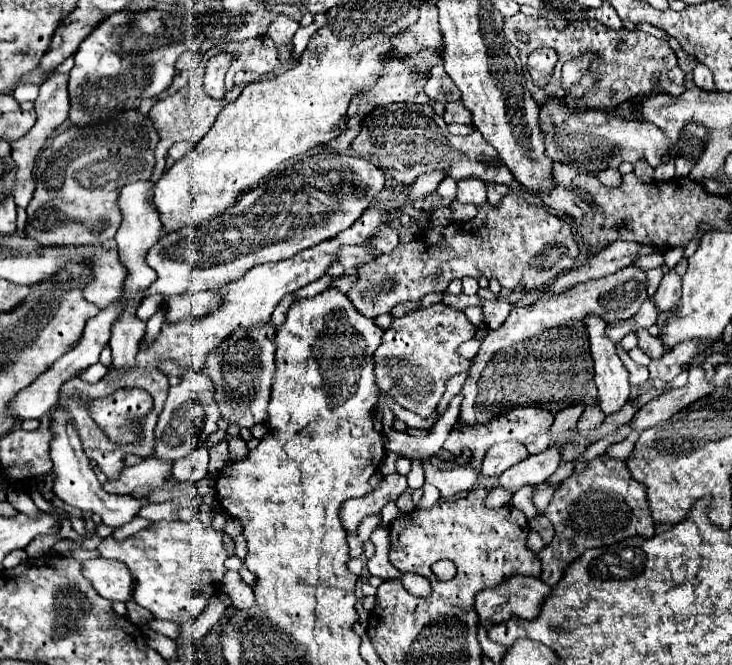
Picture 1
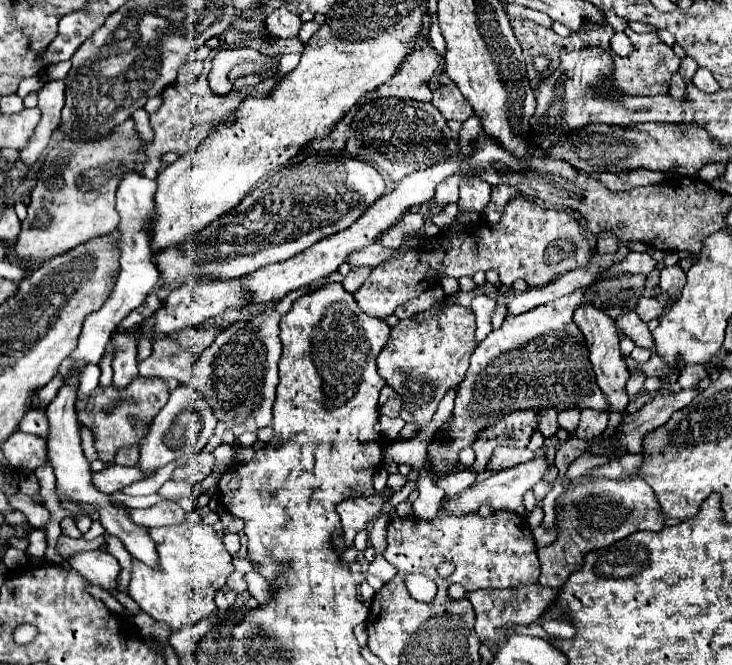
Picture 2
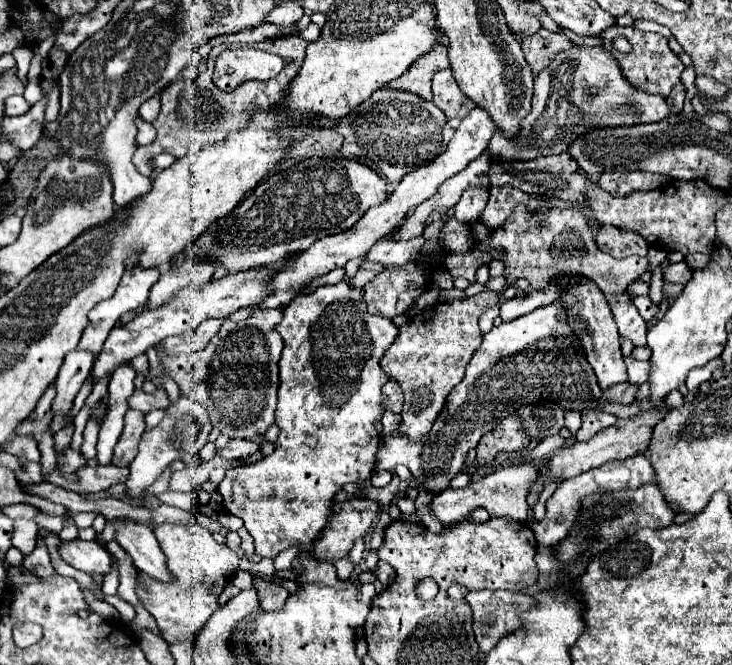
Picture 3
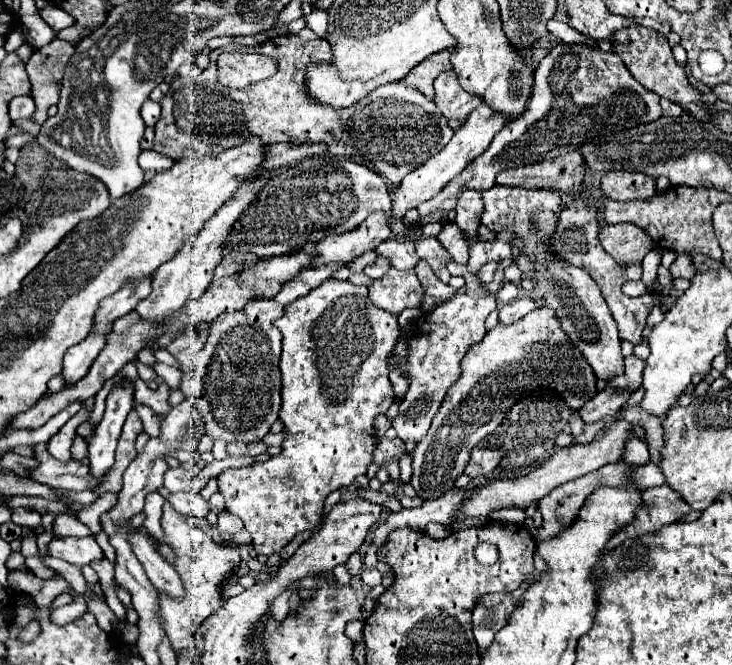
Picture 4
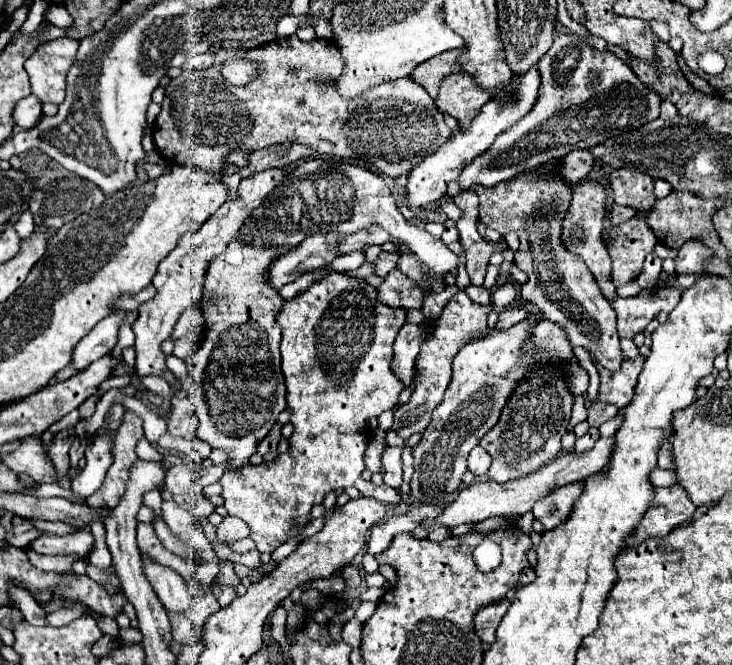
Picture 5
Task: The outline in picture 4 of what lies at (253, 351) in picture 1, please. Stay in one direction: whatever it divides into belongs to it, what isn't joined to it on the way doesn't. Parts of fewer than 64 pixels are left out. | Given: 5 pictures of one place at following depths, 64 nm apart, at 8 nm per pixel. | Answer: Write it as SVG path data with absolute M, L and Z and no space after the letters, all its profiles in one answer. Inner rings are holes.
M250 298L244 308L236 312L222 312L220 318L210 322L210 336L206 346L198 354L180 356L182 362L182 392L186 400L190 400L202 414L206 436L212 440L222 440L224 444L230 442L244 442L254 444L260 442L268 432L270 426L278 420L278 412L282 406L282 380L280 380L280 350L282 350L282 334L274 326L282 314L282 306L274 298Z

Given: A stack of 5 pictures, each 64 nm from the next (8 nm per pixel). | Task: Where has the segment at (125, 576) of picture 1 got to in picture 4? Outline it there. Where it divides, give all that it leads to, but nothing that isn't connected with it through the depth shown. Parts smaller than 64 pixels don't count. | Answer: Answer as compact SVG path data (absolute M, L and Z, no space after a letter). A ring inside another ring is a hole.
M94 536L86 538L54 538L48 544L48 554L62 558L70 564L84 566L96 558L102 558L102 550L96 544Z

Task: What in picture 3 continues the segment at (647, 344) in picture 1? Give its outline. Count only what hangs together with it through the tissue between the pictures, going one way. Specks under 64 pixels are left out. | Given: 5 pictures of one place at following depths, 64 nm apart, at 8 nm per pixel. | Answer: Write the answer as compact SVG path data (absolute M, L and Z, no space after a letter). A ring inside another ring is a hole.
M580 206L574 208L552 208L550 214L544 220L544 226L540 226L542 218L536 214L530 214L524 208L516 208L512 218L500 226L498 230L492 232L490 240L486 242L476 242L468 254L444 254L446 260L446 270L456 278L456 276L464 276L470 284L476 282L476 270L482 264L488 264L492 260L492 256L488 254L490 248L500 248L504 250L504 276L508 282L516 282L518 278L526 278L534 290L542 290L550 284L550 280L562 272L578 272L590 280L594 280L598 284L598 288L604 292L614 320L618 324L620 336L628 338L634 346L644 346L646 344L646 320L640 316L638 308L634 306L632 298L626 294L626 286L634 280L638 280L638 276L642 276L648 268L648 260L640 258L640 256L628 256L624 260L616 260L610 254L604 254L596 240L594 240L594 232L590 228L590 220L584 214L584 210Z

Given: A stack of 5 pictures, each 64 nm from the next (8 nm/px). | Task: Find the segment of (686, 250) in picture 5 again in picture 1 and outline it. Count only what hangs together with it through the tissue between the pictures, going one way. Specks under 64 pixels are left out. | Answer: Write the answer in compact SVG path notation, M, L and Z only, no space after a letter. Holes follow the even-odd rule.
M672 268L664 274L660 288L654 294L654 302L660 308L660 312L670 312L680 302L680 288L682 288L682 276Z

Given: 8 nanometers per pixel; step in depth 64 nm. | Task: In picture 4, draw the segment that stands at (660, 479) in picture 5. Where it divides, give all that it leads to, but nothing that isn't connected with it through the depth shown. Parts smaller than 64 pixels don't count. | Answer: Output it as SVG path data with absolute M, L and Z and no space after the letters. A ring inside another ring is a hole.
M648 464L646 468L640 468L636 472L636 484L640 484L642 488L652 488L652 486L664 486L666 478L660 472L660 468L656 464Z

